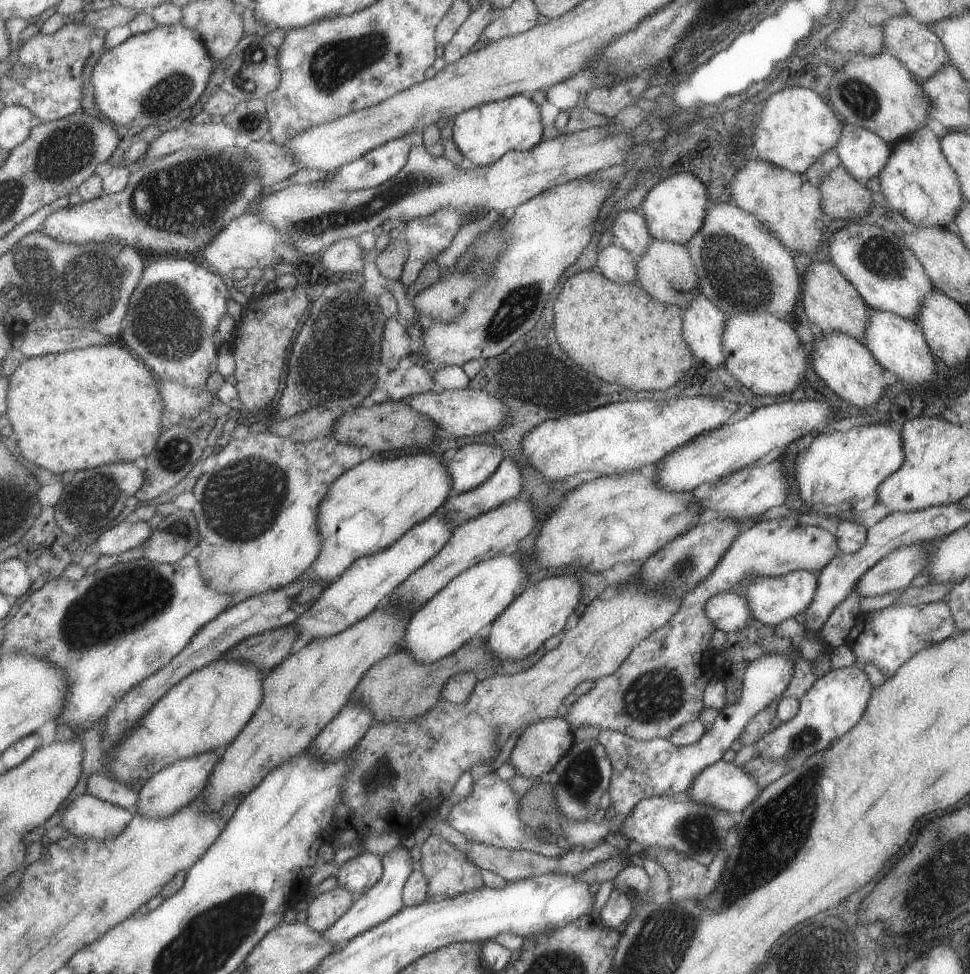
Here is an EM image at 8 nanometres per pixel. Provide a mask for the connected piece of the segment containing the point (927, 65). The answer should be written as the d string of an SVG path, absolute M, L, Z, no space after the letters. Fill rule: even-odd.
M909 14L892 16L883 23L883 48L896 58L919 82L932 77L950 60L938 36Z

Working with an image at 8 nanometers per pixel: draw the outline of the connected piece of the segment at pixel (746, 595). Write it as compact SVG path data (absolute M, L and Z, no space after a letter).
M791 571L774 577L753 575L733 585L730 590L745 602L752 618L767 626L775 626L782 620L803 612L810 605L815 589L818 586L818 573L807 571Z

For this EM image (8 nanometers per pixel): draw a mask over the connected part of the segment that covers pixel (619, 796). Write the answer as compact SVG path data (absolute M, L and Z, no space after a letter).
M764 654L751 661L743 673L740 696L733 704L726 705L718 711L711 728L690 745L678 747L666 738L635 740L617 731L599 730L597 740L605 747L613 770L608 784L610 804L613 807L611 838L617 840L616 831L620 824L641 799L687 791L693 777L723 756L751 718L771 701L779 699L780 694L790 683L792 674L793 663L787 655Z

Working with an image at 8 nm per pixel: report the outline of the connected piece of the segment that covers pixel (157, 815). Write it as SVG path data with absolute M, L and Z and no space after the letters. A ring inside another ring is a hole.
M217 749L181 759L152 776L139 792L137 814L153 819L164 819L192 805L208 788L208 780L211 779L211 774L223 758L224 752L223 749Z

